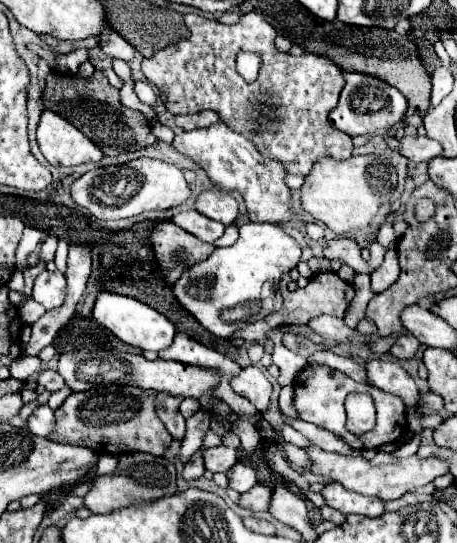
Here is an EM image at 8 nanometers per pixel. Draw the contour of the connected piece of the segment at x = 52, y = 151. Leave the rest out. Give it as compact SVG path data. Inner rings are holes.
M50 110L40 116L38 146L52 166L78 166L104 158L102 150L90 138Z

